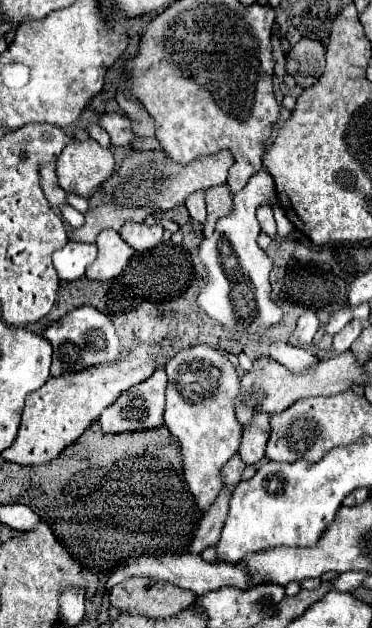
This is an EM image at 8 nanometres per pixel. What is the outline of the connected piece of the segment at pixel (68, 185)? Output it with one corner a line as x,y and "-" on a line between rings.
88,138
84,142
72,140
70,144
64,146
64,150
60,152
56,160
56,176
58,176
60,186
66,192
74,192
84,198
88,198
104,180
108,180
112,172
114,172
114,156
110,148
102,148
94,138

